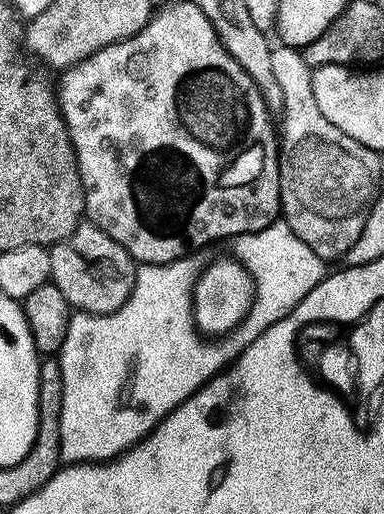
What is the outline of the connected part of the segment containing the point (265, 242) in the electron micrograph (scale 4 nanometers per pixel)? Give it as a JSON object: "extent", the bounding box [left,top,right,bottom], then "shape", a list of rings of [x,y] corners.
{"extent":[57,219,329,463],"shape":[[[282,219],[274,221],[272,225],[265,227],[261,231],[241,234],[239,237],[234,238],[233,245],[235,245],[233,257],[247,269],[248,274],[252,277],[252,283],[255,285],[255,297],[252,299],[251,309],[248,311],[247,317],[240,322],[238,328],[232,330],[229,335],[224,336],[222,339],[216,341],[204,339],[199,329],[196,328],[195,318],[192,316],[192,289],[196,283],[197,267],[195,269],[195,265],[191,262],[192,258],[190,256],[185,256],[179,261],[174,261],[168,265],[139,265],[135,270],[135,282],[131,288],[131,294],[127,296],[127,302],[116,313],[97,315],[96,313],[76,312],[72,316],[71,321],[67,324],[65,343],[61,346],[57,354],[59,370],[61,371],[61,387],[63,388],[63,394],[61,395],[61,458],[64,462],[106,463],[108,461],[114,461],[124,451],[132,449],[137,442],[142,441],[145,437],[149,437],[153,430],[176,407],[183,405],[189,400],[206,381],[210,381],[218,373],[224,372],[227,366],[239,356],[239,353],[245,351],[245,347],[249,347],[249,343],[253,343],[253,339],[257,339],[257,335],[261,335],[261,331],[273,327],[273,323],[285,319],[285,315],[292,313],[297,307],[297,303],[301,303],[301,299],[305,299],[305,295],[309,295],[309,291],[313,291],[313,287],[317,287],[317,283],[323,280],[329,272],[328,266],[316,255],[313,247],[301,243],[301,239],[297,239],[297,235],[293,235],[291,228]]]}

